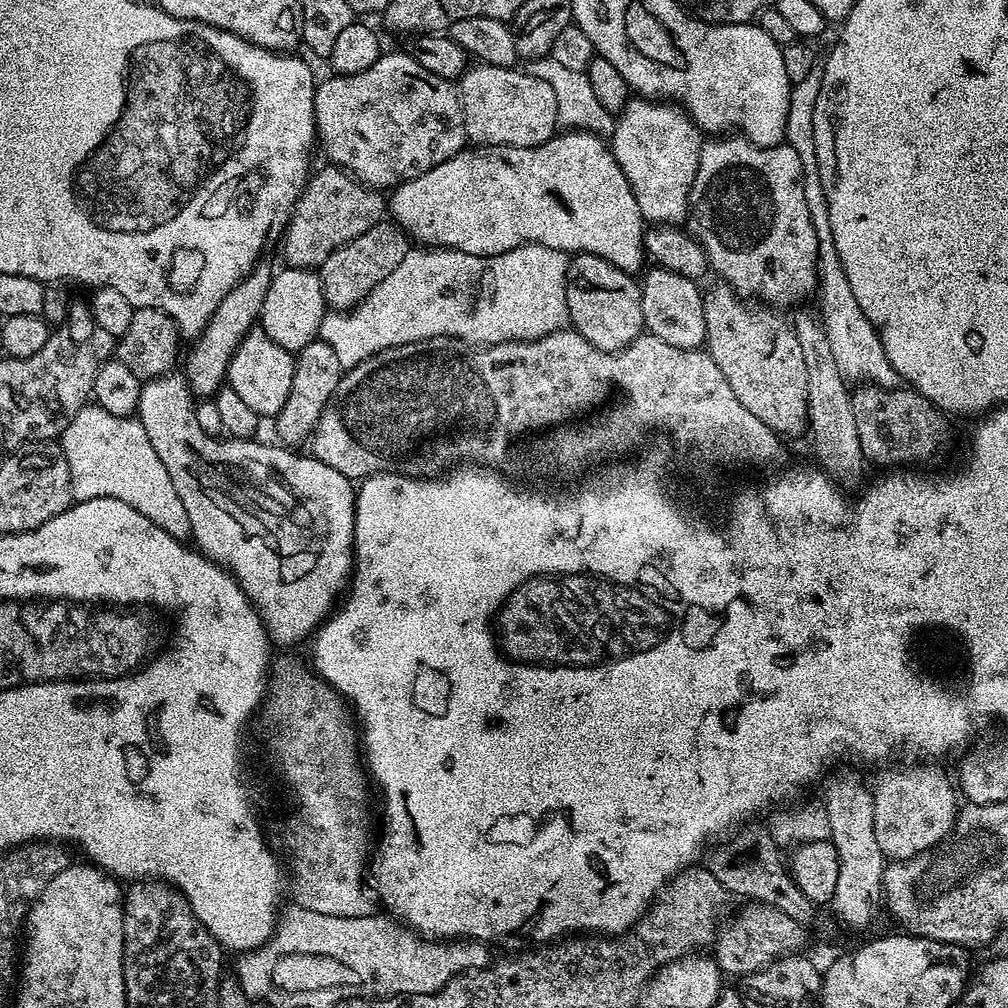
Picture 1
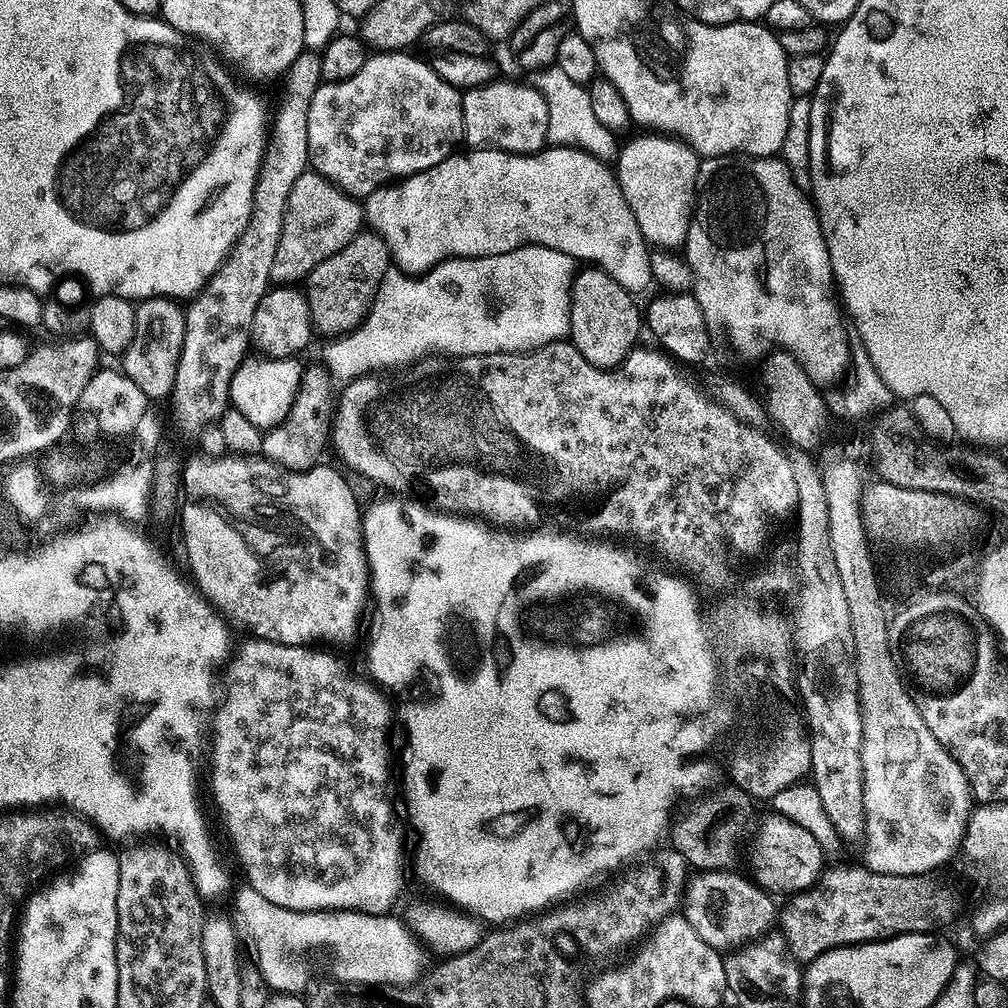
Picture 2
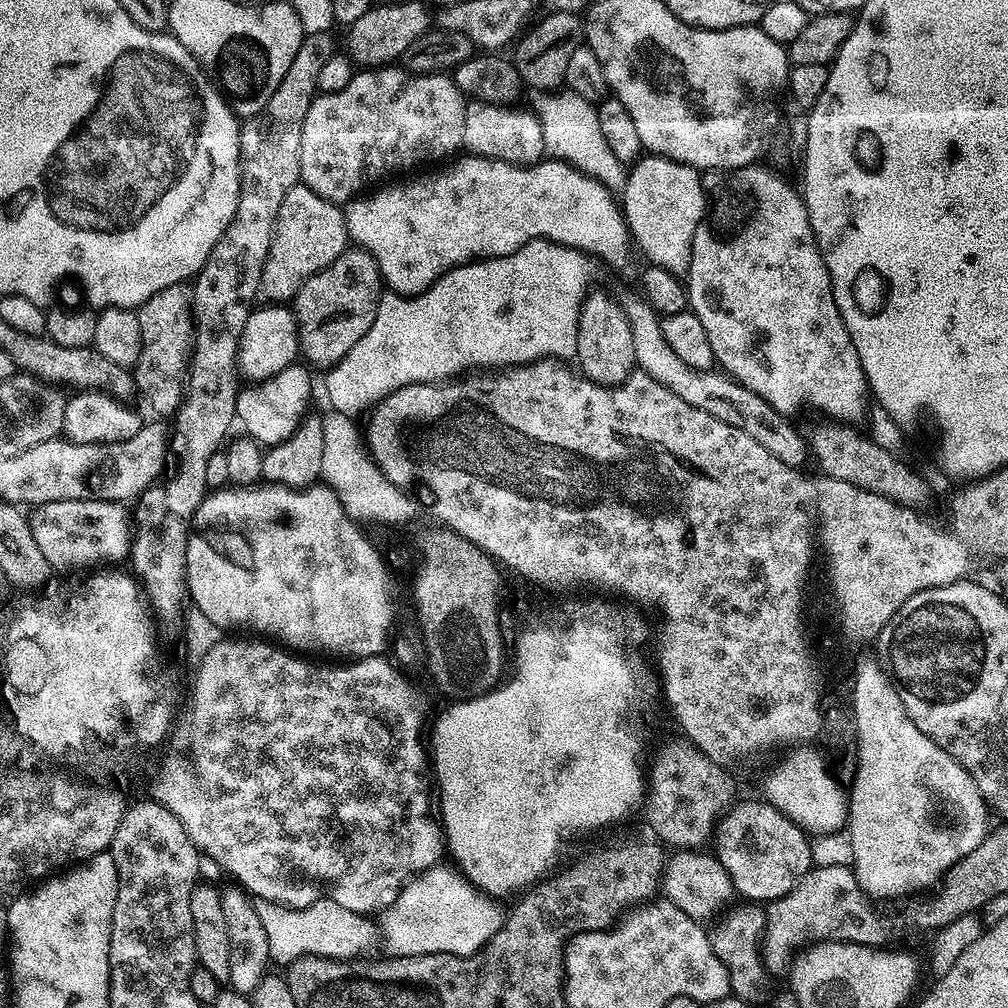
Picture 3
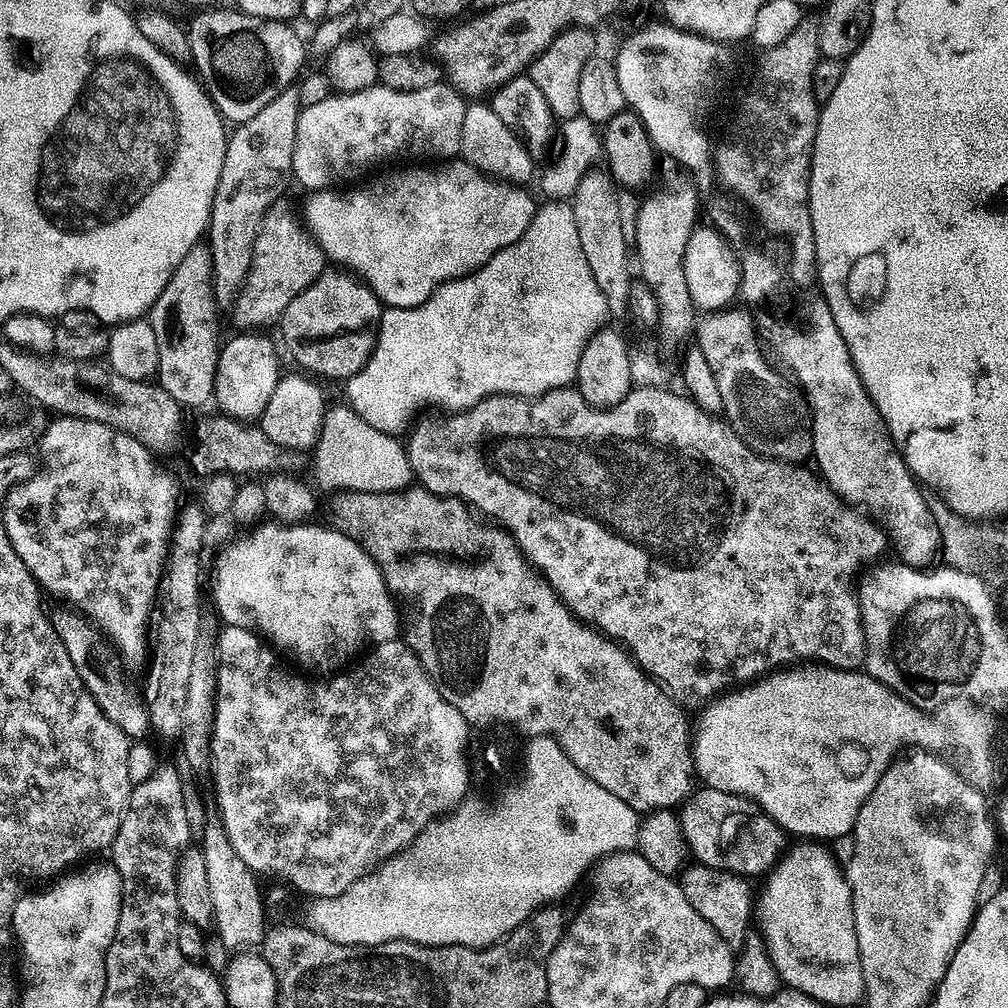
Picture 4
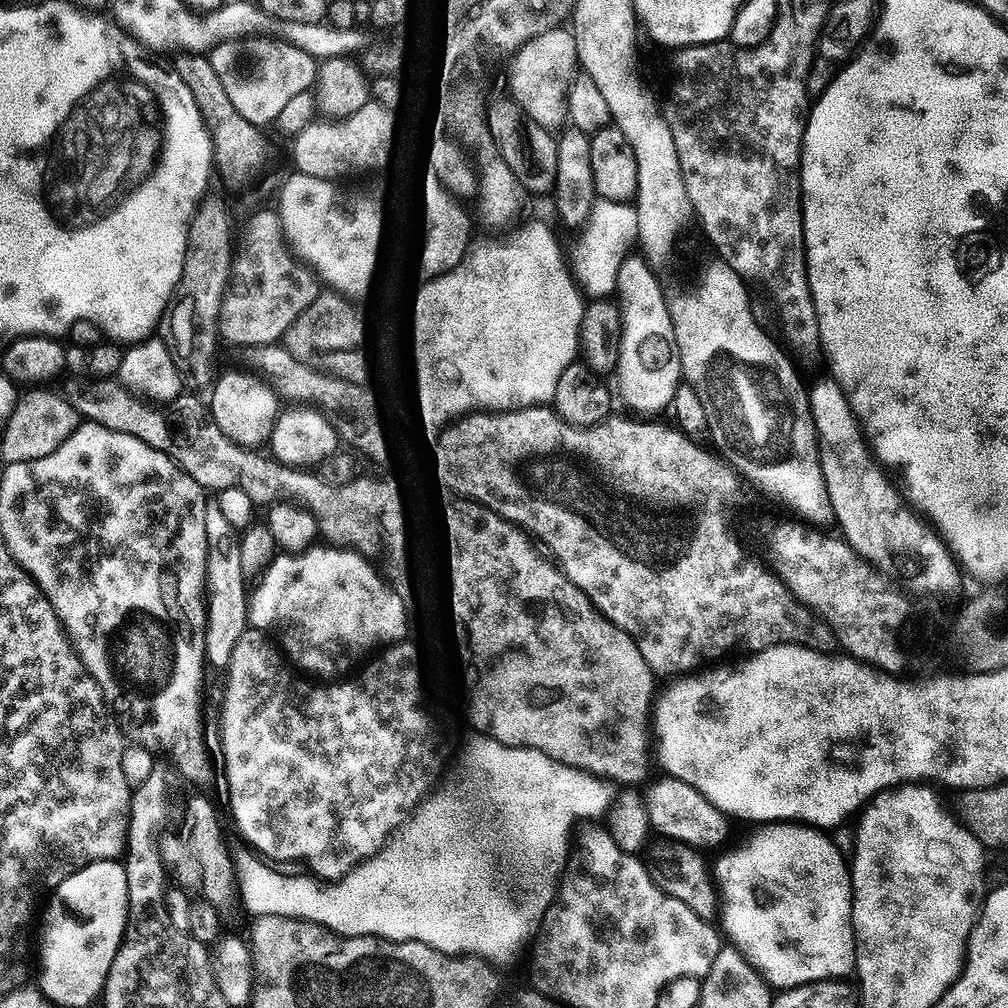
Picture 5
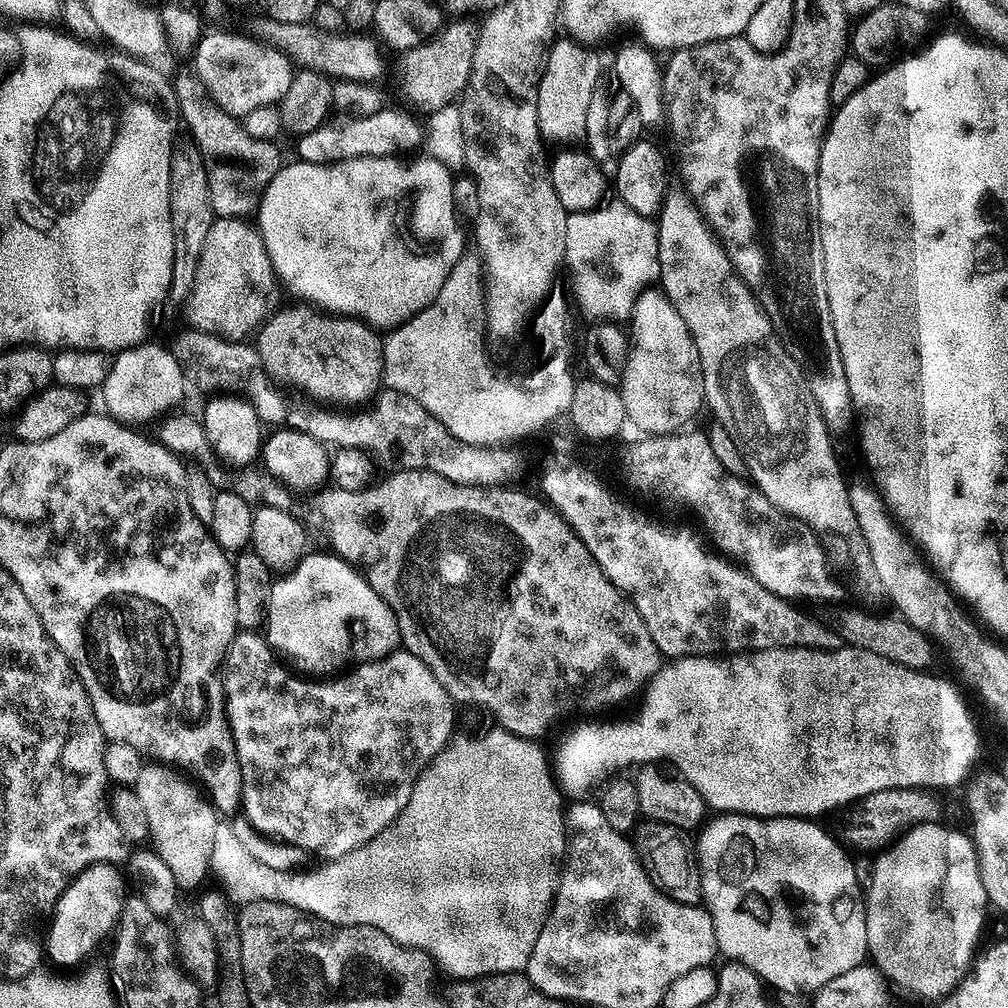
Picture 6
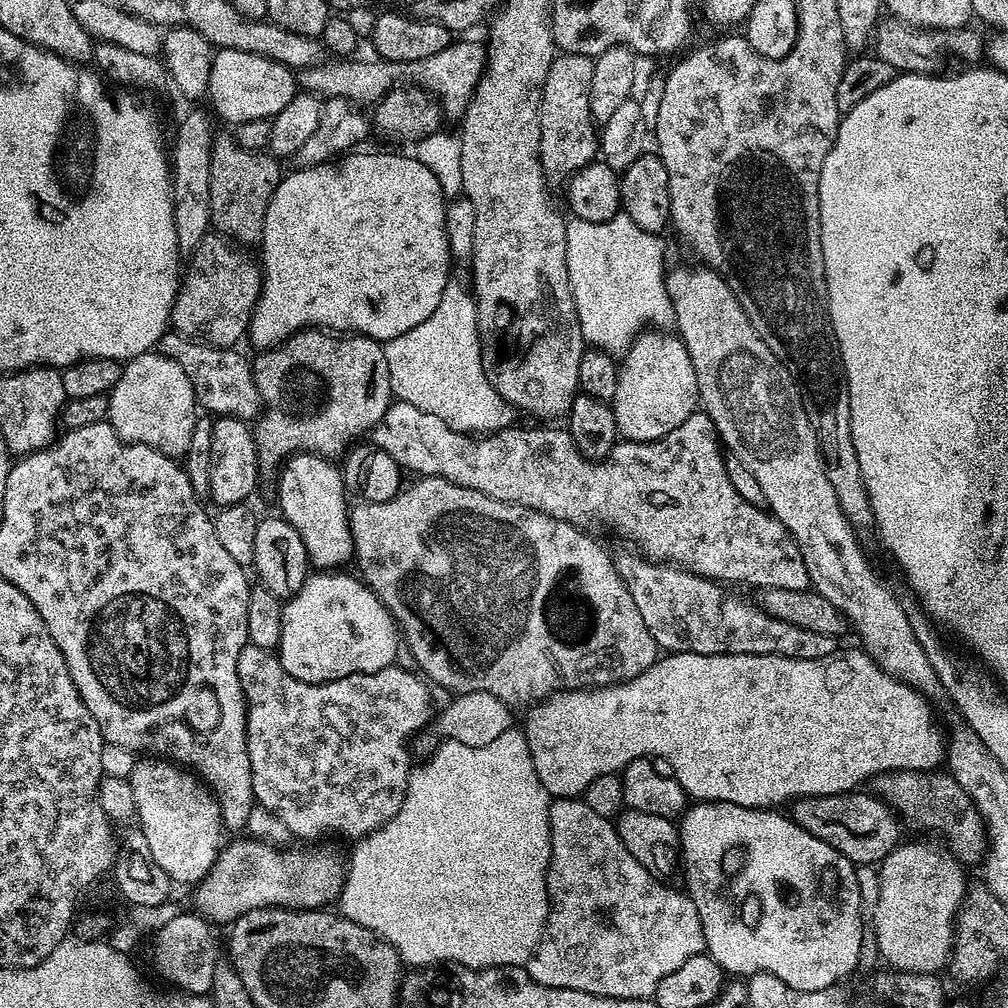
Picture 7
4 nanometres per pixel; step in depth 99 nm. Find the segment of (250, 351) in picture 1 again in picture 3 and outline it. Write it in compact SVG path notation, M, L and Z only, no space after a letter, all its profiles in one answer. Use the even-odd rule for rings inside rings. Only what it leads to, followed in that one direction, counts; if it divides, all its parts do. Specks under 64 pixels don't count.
M297 362L259 382L241 387L236 394L236 419L249 437L261 446L280 444L290 438L298 426L309 415L308 403L312 400L312 376L303 363Z

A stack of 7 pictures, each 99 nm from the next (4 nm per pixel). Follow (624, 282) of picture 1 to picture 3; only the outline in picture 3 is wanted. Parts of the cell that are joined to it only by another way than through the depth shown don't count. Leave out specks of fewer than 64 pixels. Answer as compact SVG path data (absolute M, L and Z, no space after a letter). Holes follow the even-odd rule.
M589 291L584 297L578 318L578 342L576 343L575 363L587 380L595 384L611 386L623 384L626 377L636 368L634 341L630 335L630 322L622 314L615 299L604 292Z

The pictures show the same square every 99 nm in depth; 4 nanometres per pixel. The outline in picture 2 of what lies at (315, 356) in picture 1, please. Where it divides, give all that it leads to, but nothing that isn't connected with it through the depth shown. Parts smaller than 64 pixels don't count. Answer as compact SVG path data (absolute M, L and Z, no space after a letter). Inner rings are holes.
M323 363L307 365L300 379L298 394L290 414L276 428L264 432L264 441L260 447L263 459L273 460L278 466L291 472L305 472L316 467L325 459L324 451L332 440L334 427L334 381Z

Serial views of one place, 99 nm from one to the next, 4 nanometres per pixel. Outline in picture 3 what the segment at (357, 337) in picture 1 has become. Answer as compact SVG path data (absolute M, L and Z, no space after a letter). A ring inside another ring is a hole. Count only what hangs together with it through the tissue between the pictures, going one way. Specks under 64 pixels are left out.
M538 239L521 244L517 252L508 256L493 256L490 260L474 260L451 268L416 296L385 291L376 303L374 326L358 338L358 346L346 358L327 369L324 392L329 405L356 418L359 412L374 409L391 392L411 384L448 382L473 370L503 370L549 358L556 362L571 361L576 354L580 307L590 291L588 263L589 257L577 248Z

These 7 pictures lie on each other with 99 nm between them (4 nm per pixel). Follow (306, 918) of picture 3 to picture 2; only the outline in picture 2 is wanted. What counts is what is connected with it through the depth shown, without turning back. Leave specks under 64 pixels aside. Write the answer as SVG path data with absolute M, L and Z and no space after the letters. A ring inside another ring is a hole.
M242 884L235 892L230 912L237 929L243 931L245 929L254 937L258 952L257 967L260 968L269 989L276 992L303 993L313 979L312 972L320 968L326 970L332 966L336 966L335 979L341 982L359 982L364 986L410 984L420 978L424 968L421 943L412 934L411 929L392 914L368 915L365 912L344 909L324 909L314 912L286 910L285 907L267 901L258 890L247 884Z

